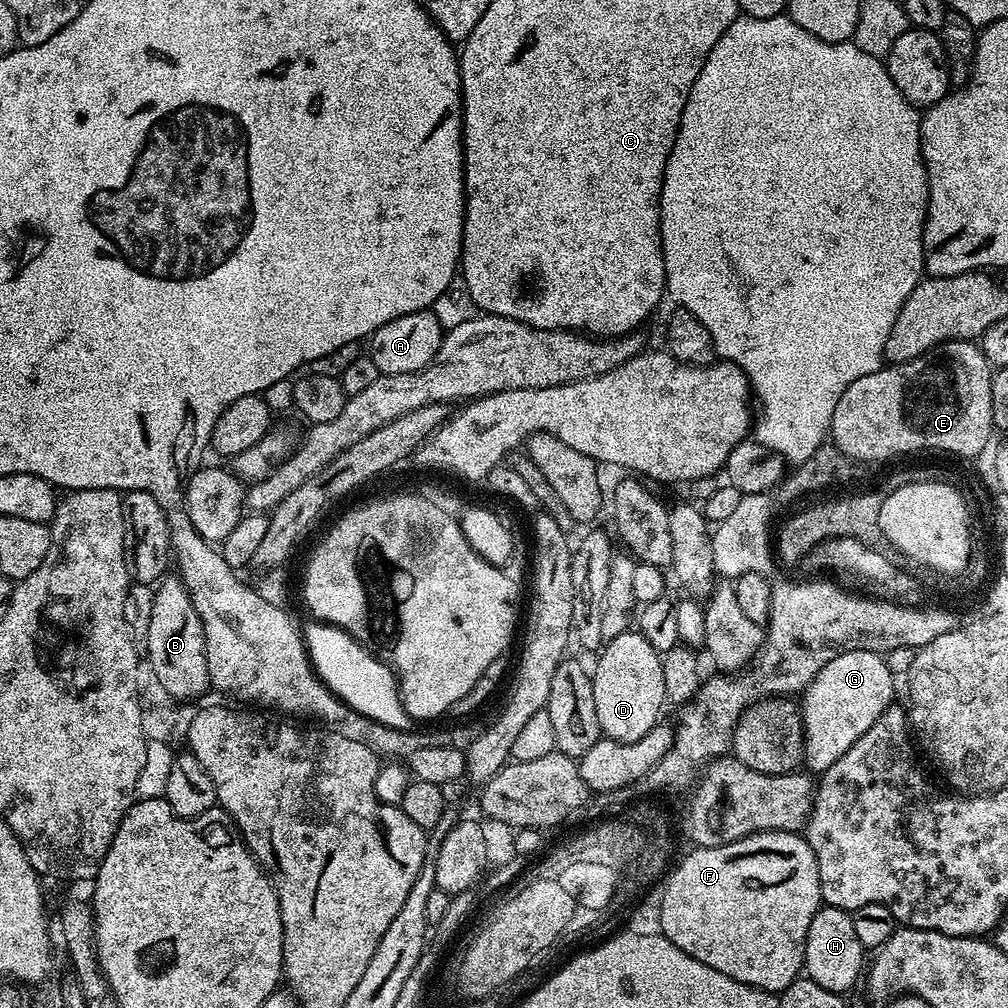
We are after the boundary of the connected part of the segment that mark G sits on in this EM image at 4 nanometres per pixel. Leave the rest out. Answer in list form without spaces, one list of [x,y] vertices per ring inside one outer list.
[[[850,650],[846,654],[838,654],[838,658],[826,662],[826,666],[822,666],[822,670],[818,670],[814,682],[810,682],[810,686],[805,688],[802,693],[802,699],[804,699],[804,702],[802,700],[803,763],[809,773],[823,774],[827,768],[834,766],[834,762],[838,762],[838,758],[842,758],[842,754],[846,754],[846,750],[850,750],[850,746],[854,746],[854,742],[858,742],[858,738],[862,738],[862,734],[866,734],[866,730],[870,730],[870,726],[874,726],[874,722],[878,722],[880,715],[887,708],[893,707],[892,683],[894,683],[894,677],[888,668],[887,659],[878,652]]]

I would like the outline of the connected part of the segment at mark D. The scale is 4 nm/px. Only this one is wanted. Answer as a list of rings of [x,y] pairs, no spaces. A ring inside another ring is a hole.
[[[629,630],[607,641],[597,657],[596,668],[592,670],[592,689],[594,690],[594,706],[597,707],[598,722],[601,733],[609,740],[634,742],[646,733],[661,719],[660,712],[666,706],[664,690],[664,674],[661,655],[650,646],[646,638],[638,630]]]

